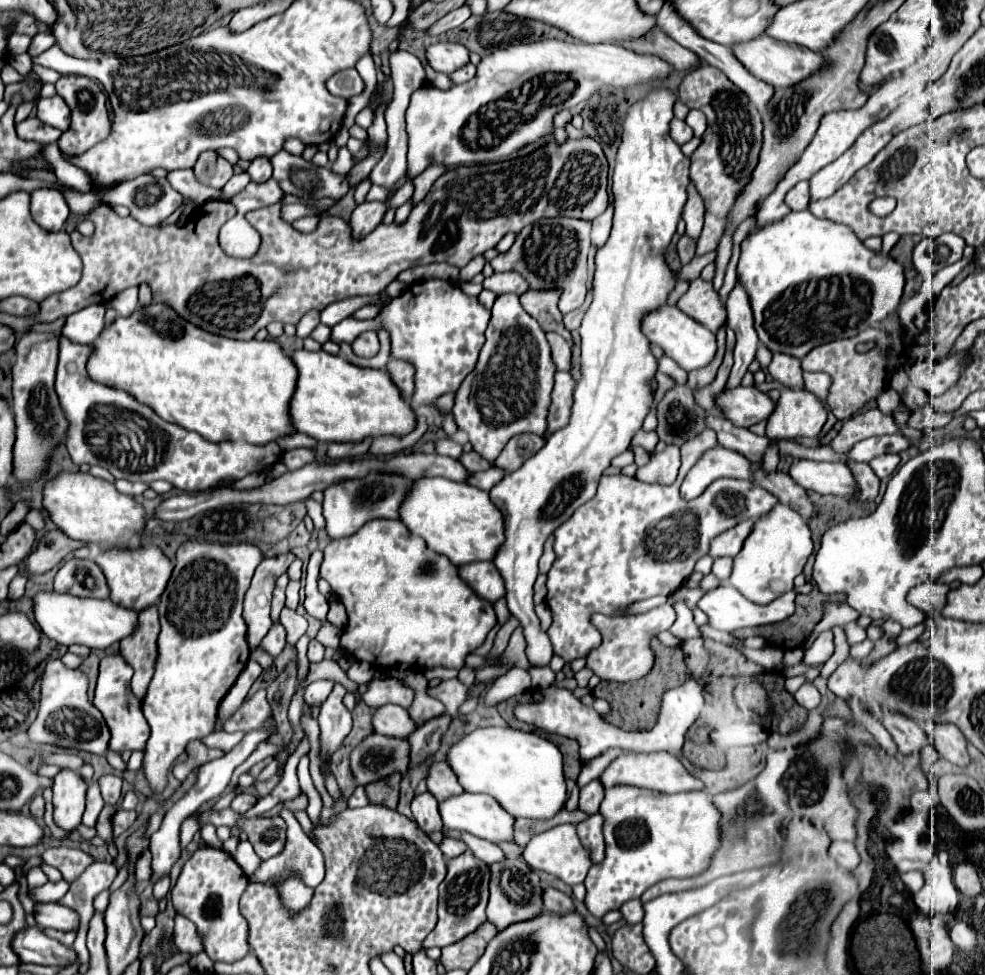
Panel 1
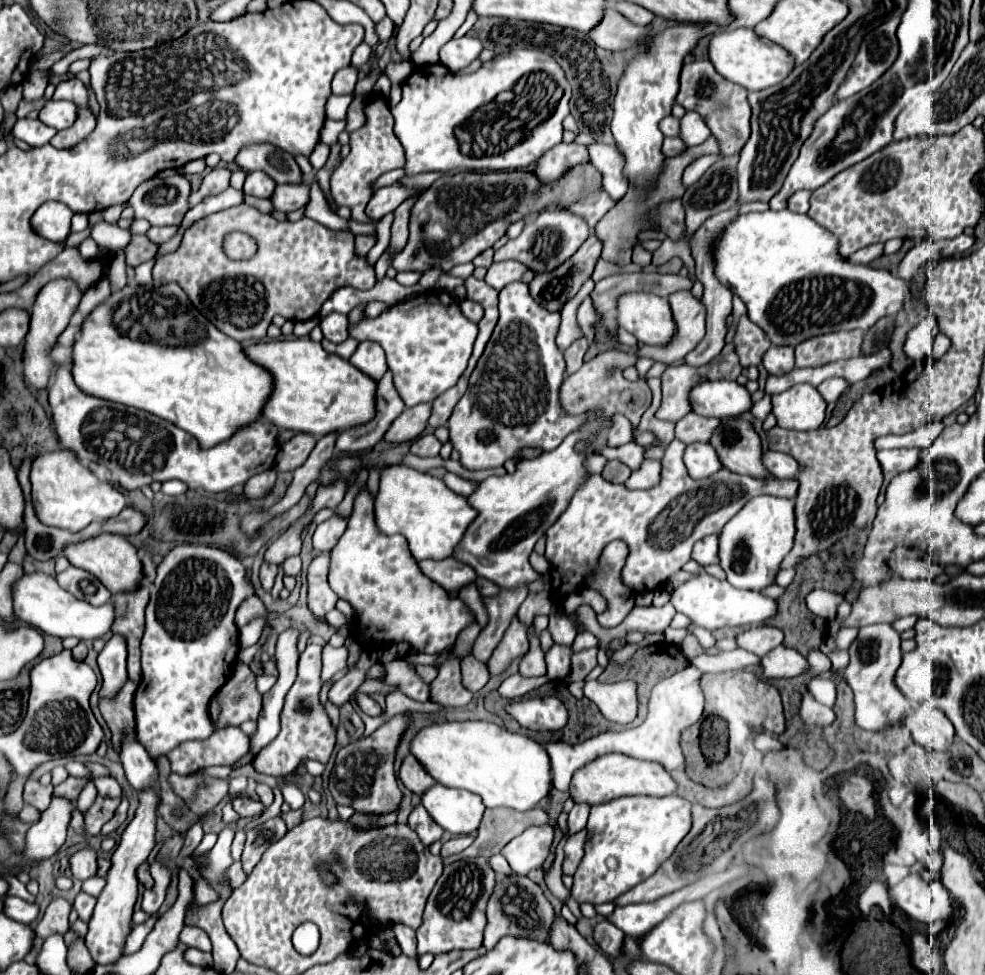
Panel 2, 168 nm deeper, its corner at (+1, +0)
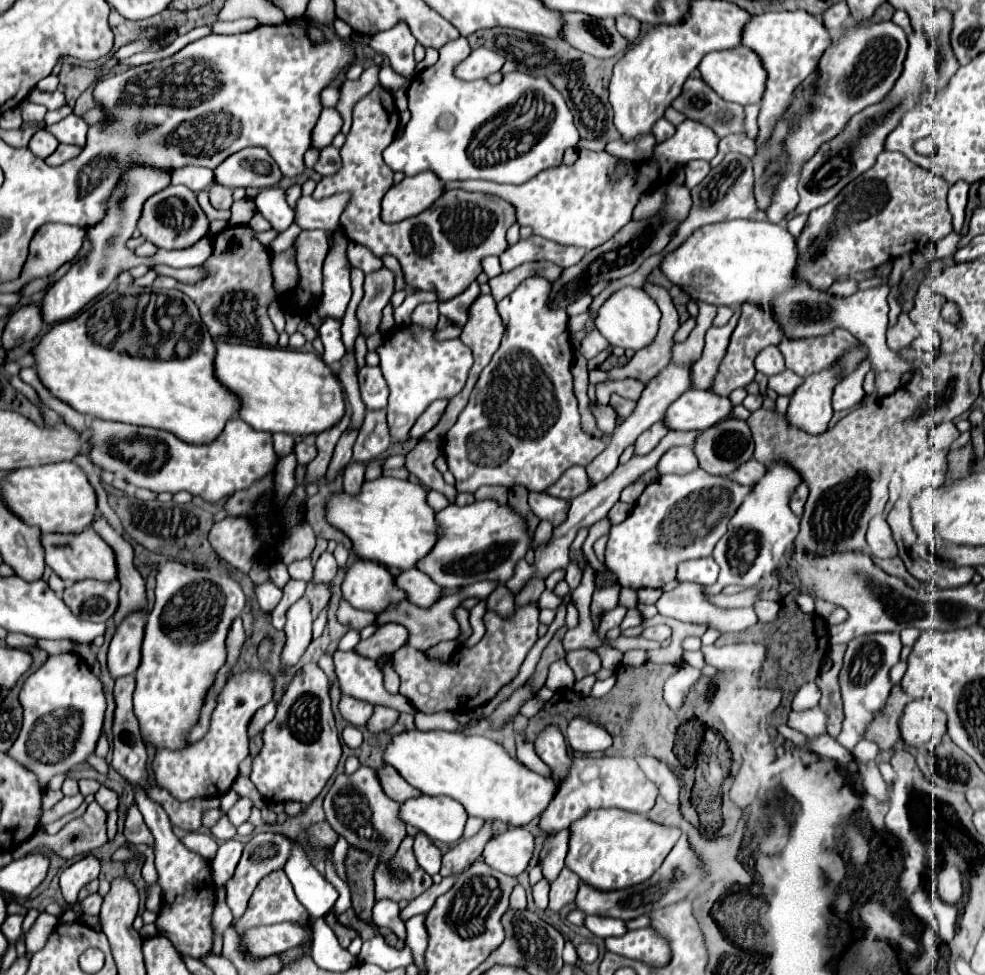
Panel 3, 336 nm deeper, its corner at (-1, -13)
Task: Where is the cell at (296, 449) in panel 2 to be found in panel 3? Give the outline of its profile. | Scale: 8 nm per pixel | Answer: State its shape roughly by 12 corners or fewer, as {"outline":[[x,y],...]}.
{"outline":[[312,441],[296,443],[298,465],[308,465],[316,457]]}

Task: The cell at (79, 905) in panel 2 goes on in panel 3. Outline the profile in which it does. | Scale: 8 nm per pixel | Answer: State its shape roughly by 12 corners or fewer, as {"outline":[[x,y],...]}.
{"outline":[[88,895],[82,905],[82,913],[98,913],[102,897]]}

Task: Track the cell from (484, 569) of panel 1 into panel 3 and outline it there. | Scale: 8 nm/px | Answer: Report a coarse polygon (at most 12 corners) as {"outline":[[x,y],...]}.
{"outline":[[420,569],[402,571],[396,585],[418,607],[432,607],[444,589]]}

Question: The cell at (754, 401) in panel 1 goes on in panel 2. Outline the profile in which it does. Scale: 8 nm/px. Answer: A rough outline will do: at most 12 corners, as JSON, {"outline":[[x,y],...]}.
{"outline":[[704,380],[690,388],[692,412],[728,418],[752,408],[738,382]]}

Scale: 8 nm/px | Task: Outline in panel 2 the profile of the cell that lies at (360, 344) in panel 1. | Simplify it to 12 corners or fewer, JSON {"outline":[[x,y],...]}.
{"outline":[[360,342],[350,362],[366,376],[382,378],[388,370],[376,342]]}

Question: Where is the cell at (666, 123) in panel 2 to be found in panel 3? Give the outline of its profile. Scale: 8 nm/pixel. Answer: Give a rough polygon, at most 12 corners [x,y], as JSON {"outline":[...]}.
{"outline":[[660,119],[652,129],[656,143],[664,143],[676,127],[666,119]]}

